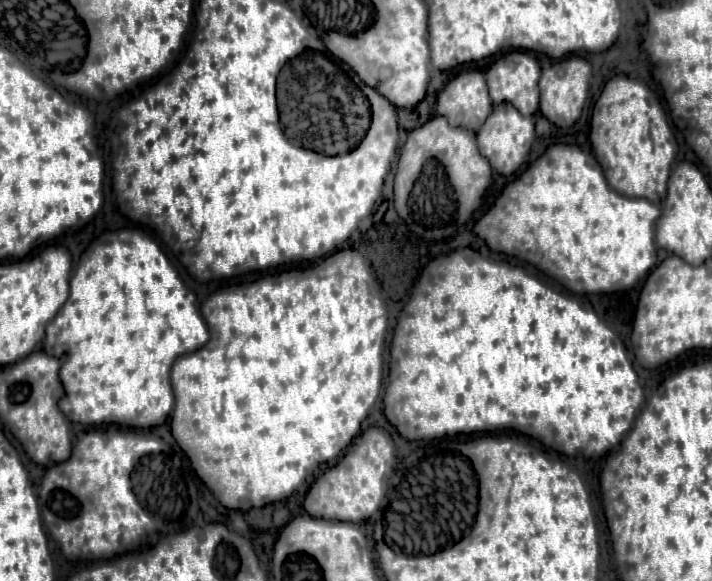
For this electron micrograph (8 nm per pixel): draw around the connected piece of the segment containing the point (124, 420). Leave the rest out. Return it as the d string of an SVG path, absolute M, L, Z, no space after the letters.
M139 230L103 232L99 242L95 238L81 254L69 286L69 298L47 324L43 340L43 350L47 354L65 356L59 370L59 378L65 388L65 396L59 400L61 412L71 422L81 424L117 422L133 428L163 424L173 408L169 374L175 358L201 348L209 338L207 324L203 322L177 270L147 234Z

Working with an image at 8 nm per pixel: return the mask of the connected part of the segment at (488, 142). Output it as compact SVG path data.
M511 102L495 104L489 118L485 120L485 124L477 130L479 152L491 162L491 168L503 176L513 174L525 162L525 156L531 150L533 138L535 138L533 116L523 116L515 106L511 106Z

